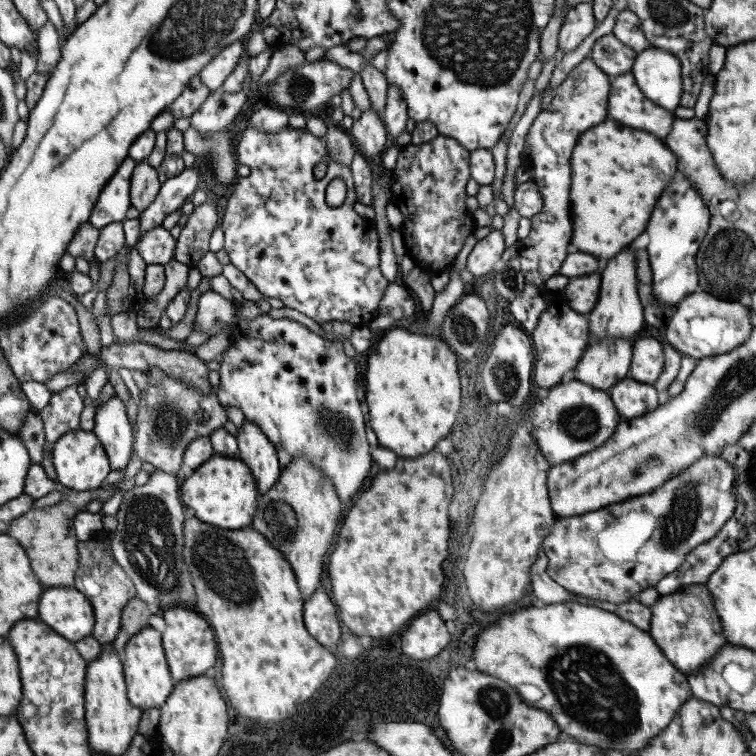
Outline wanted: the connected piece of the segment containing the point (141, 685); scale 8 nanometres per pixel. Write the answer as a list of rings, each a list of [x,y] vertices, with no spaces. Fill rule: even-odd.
[[[149,625],[127,639],[121,650],[122,671],[128,701],[139,710],[161,708],[174,682],[171,678],[161,646],[160,632]]]

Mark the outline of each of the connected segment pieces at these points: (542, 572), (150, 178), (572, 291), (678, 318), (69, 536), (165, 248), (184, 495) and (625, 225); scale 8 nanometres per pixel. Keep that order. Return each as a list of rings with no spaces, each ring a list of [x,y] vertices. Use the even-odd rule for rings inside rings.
[[[543,551],[537,553],[537,558],[529,568],[529,580],[531,592],[535,598],[539,598],[543,604],[555,604],[555,602],[567,602],[571,600],[571,592],[567,592],[546,573],[547,557]]]
[[[143,161],[136,162],[132,170],[129,181],[130,206],[139,212],[151,204],[159,190],[161,183],[159,183],[157,173],[157,169]]]
[[[589,273],[572,277],[561,292],[569,306],[579,314],[589,312],[597,302],[600,287],[600,273]]]
[[[699,290],[682,298],[674,309],[675,312],[664,327],[665,340],[682,355],[696,361],[732,351],[749,338],[753,327],[748,306],[740,301],[719,300]]]
[[[101,487],[85,491],[81,494],[77,494],[73,489],[67,489],[61,494],[61,500],[54,505],[47,507],[34,508],[32,507],[23,514],[20,514],[16,519],[13,519],[5,534],[9,535],[17,541],[17,544],[24,549],[27,558],[29,558],[29,564],[35,578],[45,587],[73,587],[74,576],[76,575],[76,568],[78,565],[78,554],[76,549],[75,535],[73,533],[72,519],[77,512],[83,510],[87,502],[91,500],[97,500],[97,502],[105,503],[115,492],[118,492],[117,488],[111,493],[110,491],[104,491]]]
[[[161,225],[151,228],[136,242],[136,251],[146,265],[165,264],[171,260],[176,240]]]
[[[213,454],[205,462],[202,462],[187,478],[183,479],[179,485],[182,506],[191,508],[193,510],[192,516],[198,518],[201,522],[207,522],[207,524],[214,527],[229,528],[229,530],[242,529],[251,524],[257,508],[256,499],[260,495],[251,471],[238,458]]]
[[[601,122],[579,136],[571,154],[571,188],[569,200],[573,206],[571,224],[571,250],[569,252],[591,254],[604,263],[613,258],[623,246],[645,230],[651,210],[659,194],[667,188],[676,174],[676,160],[673,152],[653,134],[625,128],[617,122]]]

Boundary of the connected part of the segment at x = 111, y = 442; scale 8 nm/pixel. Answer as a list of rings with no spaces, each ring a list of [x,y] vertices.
[[[116,395],[101,404],[94,404],[92,433],[102,444],[110,470],[125,468],[133,442],[132,429],[127,421],[125,407]]]

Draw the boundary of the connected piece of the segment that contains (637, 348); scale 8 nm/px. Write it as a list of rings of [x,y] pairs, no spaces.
[[[644,337],[633,341],[628,377],[653,385],[663,369],[663,351],[659,341]]]

